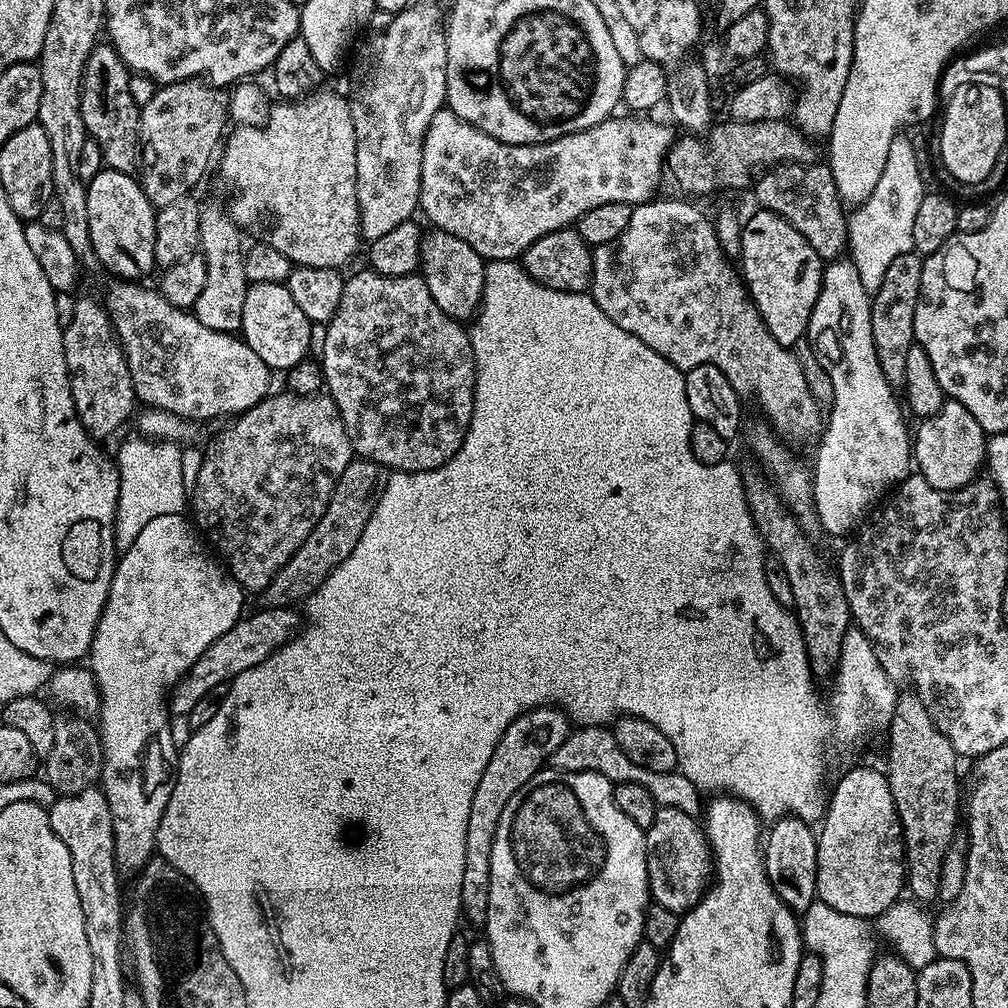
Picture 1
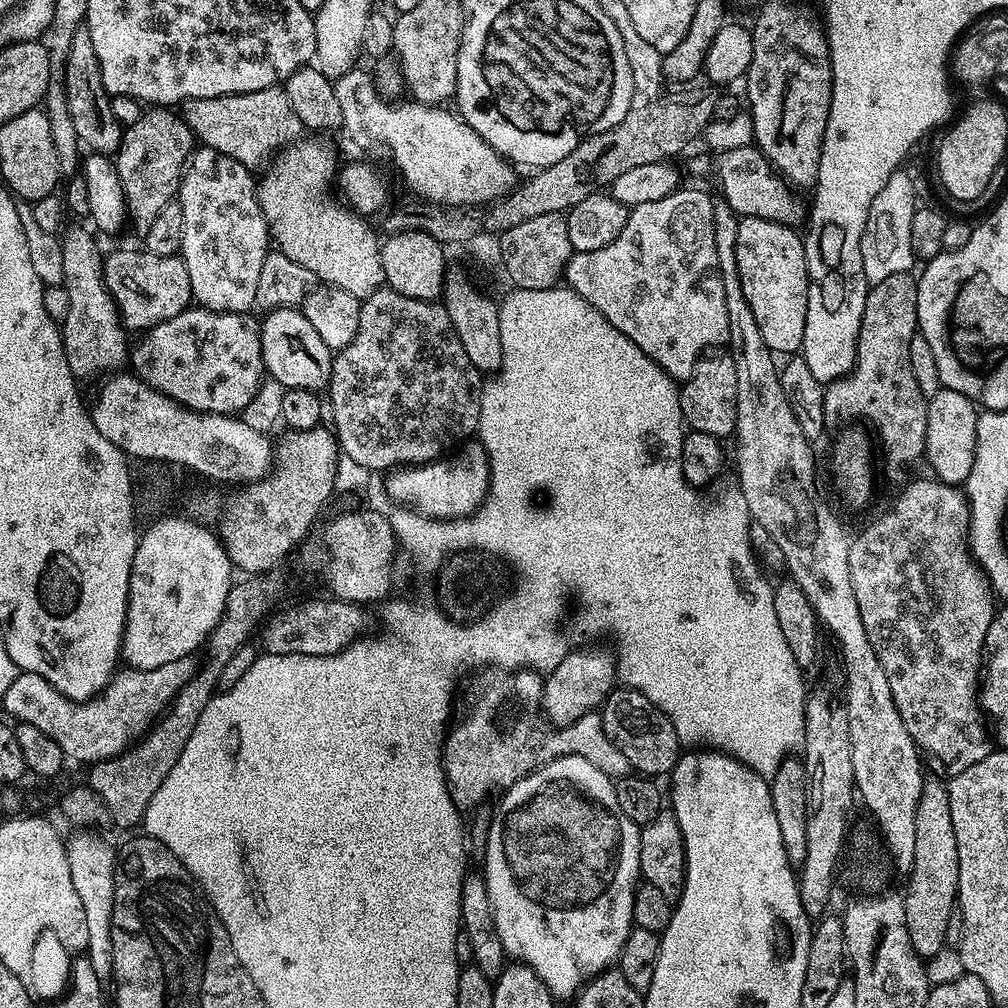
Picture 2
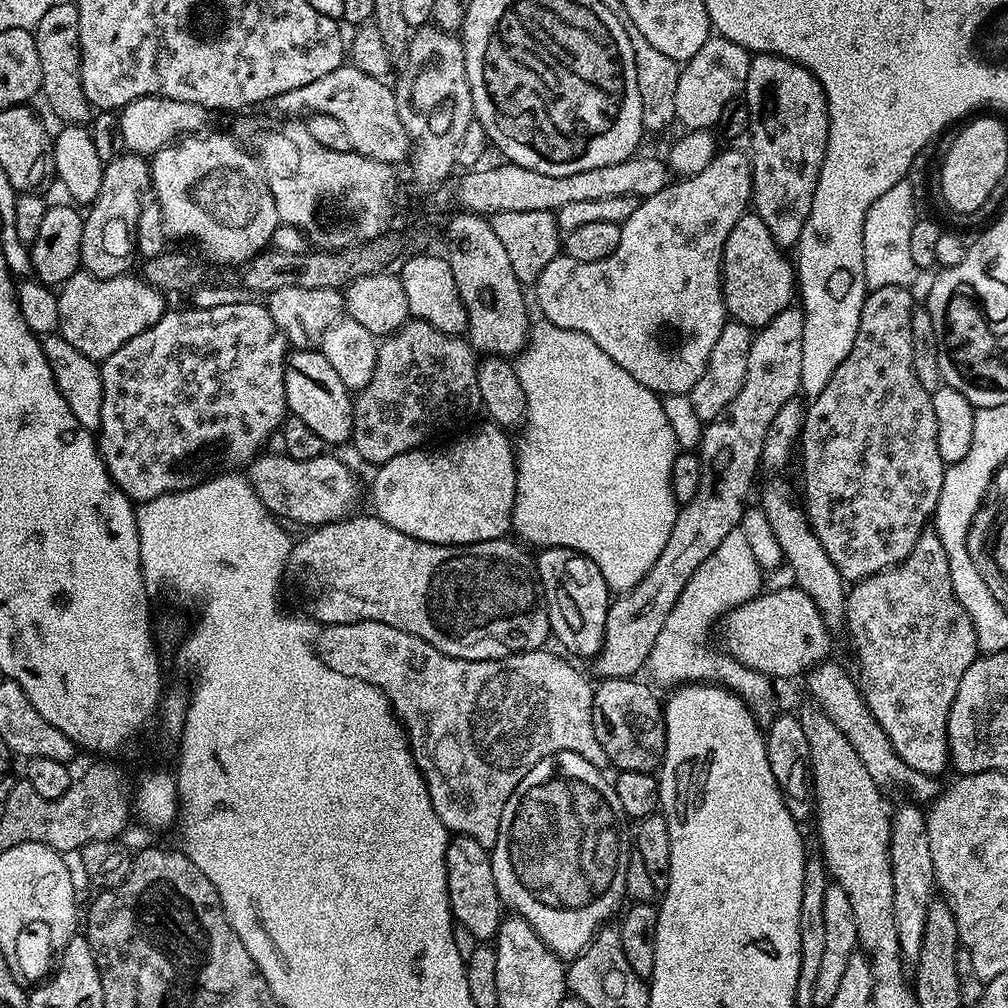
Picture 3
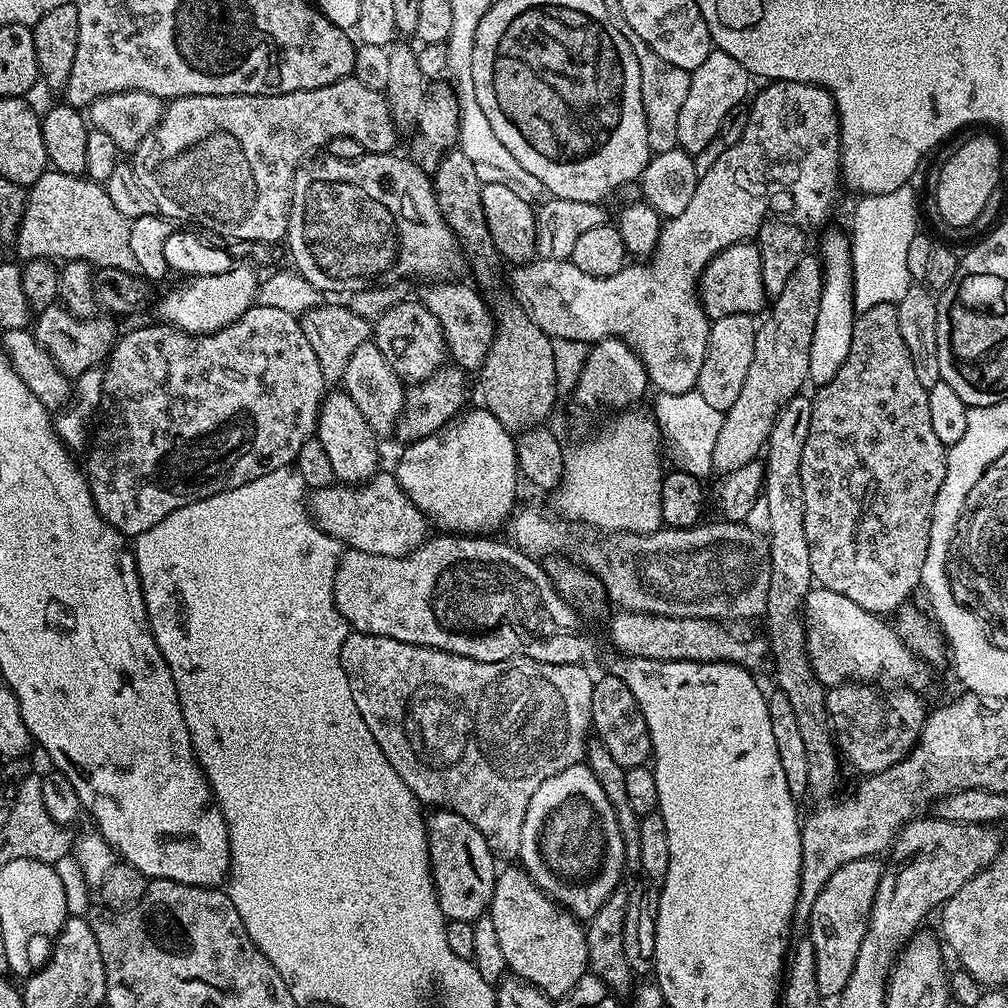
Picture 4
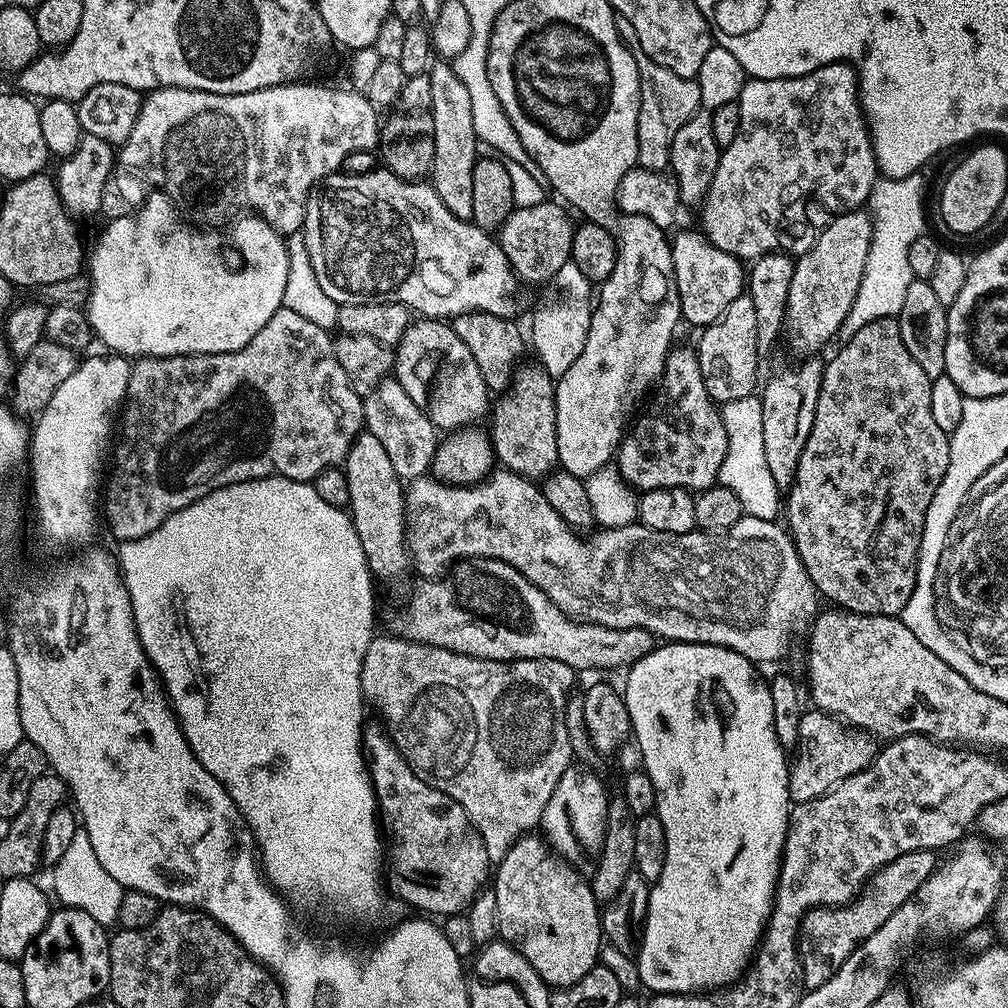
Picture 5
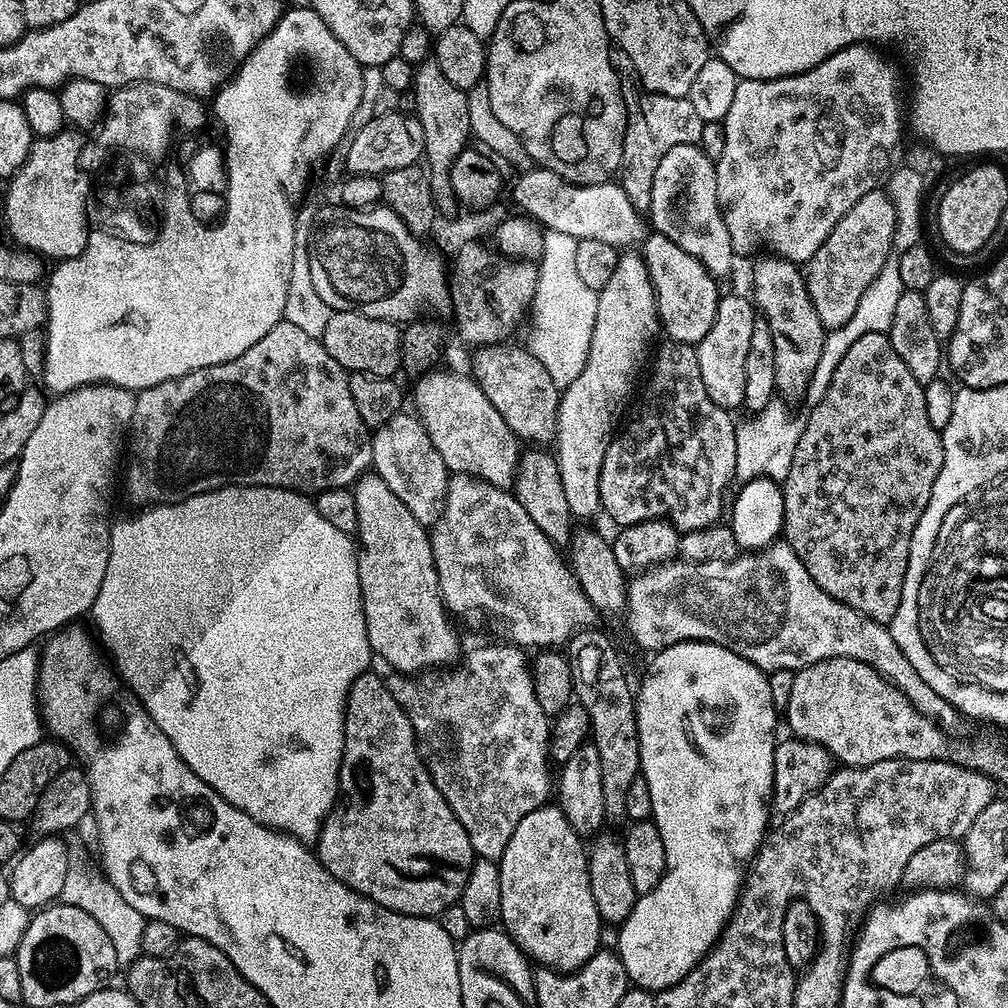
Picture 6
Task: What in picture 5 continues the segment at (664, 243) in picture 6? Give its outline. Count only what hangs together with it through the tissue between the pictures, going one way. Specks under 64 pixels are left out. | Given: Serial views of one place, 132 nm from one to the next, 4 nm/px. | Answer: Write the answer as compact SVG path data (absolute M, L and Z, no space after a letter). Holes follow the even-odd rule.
M695 231L680 232L676 237L674 235L671 237L672 261L678 286L681 317L692 324L707 326L717 320L726 310L726 306L730 306L730 302L734 302L734 298L738 298L745 291L745 265L737 257L709 244L708 237L703 231Z

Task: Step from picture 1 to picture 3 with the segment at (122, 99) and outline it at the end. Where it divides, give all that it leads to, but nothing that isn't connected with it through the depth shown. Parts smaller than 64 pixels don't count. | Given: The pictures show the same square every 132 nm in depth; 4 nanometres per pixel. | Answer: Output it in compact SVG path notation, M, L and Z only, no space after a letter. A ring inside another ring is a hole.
M62 2L58 6L50 6L50 10L46 10L46 14L42 14L42 18L36 24L34 35L38 46L38 58L42 65L40 92L48 103L49 110L60 119L61 125L87 125L94 115L94 109L82 90L80 30L75 3Z

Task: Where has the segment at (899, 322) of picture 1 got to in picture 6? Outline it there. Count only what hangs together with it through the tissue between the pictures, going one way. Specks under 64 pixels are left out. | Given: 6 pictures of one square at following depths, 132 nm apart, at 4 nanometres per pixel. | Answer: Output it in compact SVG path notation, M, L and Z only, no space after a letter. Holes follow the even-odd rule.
M888 332L862 334L846 350L824 396L812 408L804 432L791 449L792 461L782 479L783 539L826 594L871 620L891 625L902 602L912 535L942 470L944 437L941 429L930 426L924 384L914 378Z

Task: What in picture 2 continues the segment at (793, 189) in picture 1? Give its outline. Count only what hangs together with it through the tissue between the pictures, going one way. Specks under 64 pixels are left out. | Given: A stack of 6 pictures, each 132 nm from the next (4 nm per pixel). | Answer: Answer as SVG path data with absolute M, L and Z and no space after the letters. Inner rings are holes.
M754 144L746 147L728 150L719 153L716 157L716 176L718 184L722 190L721 197L727 202L737 216L741 218L754 217L763 218L767 221L778 222L779 224L787 224L789 226L798 226L805 221L806 206L798 200L799 196L788 184L786 180L772 166L760 149Z

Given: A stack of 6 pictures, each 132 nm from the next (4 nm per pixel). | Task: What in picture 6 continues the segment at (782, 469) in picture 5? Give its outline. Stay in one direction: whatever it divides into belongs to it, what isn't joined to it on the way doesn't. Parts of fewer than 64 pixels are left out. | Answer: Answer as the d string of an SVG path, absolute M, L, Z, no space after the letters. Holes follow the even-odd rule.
M764 255L768 256L762 257L752 268L752 284L756 287L754 304L770 326L774 338L776 392L785 401L793 402L808 391L818 358L822 358L826 329L818 318L818 310L814 310L803 271L783 256Z

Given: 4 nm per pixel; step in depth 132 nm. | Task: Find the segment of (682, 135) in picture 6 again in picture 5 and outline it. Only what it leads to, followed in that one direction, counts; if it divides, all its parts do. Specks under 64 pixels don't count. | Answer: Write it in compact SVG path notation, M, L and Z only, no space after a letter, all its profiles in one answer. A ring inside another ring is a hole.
M636 56L636 65L640 75L640 109L638 110L638 154L636 159L639 167L648 168L651 172L662 172L669 167L672 158L674 134L682 130L682 126L691 116L701 111L700 91L695 78L679 76L674 70L666 70L666 66L658 66L649 56Z

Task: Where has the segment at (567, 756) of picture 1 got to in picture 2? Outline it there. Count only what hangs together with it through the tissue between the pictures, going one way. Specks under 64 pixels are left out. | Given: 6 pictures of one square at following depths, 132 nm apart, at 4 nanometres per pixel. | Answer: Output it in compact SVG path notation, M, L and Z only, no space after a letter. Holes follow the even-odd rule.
M500 670L485 682L464 720L447 729L442 741L444 777L448 792L461 810L476 808L491 792L499 793L524 776L563 756L586 758L602 774L619 778L633 771L626 754L610 742L599 711L588 712L573 724L553 726L543 715L532 713L532 696L544 695L544 680L535 670Z

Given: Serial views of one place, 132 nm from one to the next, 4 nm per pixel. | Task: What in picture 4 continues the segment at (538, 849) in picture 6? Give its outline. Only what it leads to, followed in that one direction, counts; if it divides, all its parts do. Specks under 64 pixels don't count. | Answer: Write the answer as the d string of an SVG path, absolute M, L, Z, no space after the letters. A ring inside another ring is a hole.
M519 866L497 871L496 885L486 913L494 922L505 969L515 979L532 984L549 998L559 998L586 975L588 952L581 921L565 912Z

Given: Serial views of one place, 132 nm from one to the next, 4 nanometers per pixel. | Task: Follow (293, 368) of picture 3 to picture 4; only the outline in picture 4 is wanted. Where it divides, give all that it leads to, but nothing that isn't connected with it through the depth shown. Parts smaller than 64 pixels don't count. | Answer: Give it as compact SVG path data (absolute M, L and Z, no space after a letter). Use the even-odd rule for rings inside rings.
M343 390L329 391L320 403L320 413L316 419L315 439L322 442L326 455L330 457L330 466L334 470L336 480L341 484L353 486L365 483L376 475L380 464L380 452L376 449L377 433L362 418L362 410L354 406L354 402Z

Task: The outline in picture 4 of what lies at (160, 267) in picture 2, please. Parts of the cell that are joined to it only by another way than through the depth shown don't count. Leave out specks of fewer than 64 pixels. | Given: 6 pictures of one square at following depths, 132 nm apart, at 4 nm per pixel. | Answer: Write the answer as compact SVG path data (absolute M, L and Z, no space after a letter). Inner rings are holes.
M59 303L51 304L39 309L35 317L36 343L44 347L46 354L50 354L52 361L59 366L65 376L78 378L86 370L103 365L107 361L108 353L112 351L112 345L118 339L118 331L116 332L115 326L107 319L112 321L104 314L97 315L91 320L83 320L72 315Z

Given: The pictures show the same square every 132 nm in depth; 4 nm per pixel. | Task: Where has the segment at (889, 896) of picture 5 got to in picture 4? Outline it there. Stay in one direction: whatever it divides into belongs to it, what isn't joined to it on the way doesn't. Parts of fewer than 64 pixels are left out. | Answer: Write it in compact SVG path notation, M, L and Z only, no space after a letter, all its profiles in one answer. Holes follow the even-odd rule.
M876 858L866 860L855 860L846 862L846 866L838 866L834 874L822 886L818 898L814 898L812 913L806 925L807 939L812 941L814 946L814 966L818 978L818 994L822 998L839 997L843 992L846 982L850 982L850 974L854 970L854 962L858 958L858 946L862 946L862 938L868 929L868 919L874 906L874 896L878 894L878 882L882 871L881 861Z

